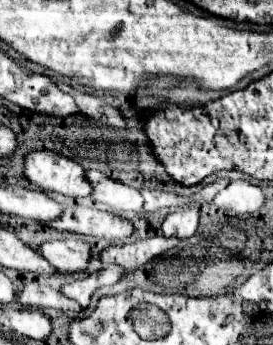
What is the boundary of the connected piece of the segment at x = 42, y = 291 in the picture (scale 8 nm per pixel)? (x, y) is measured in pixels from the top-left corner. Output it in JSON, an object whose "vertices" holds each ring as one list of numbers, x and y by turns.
{"vertices":[[30,280,24,284,24,288,16,294,16,302,24,306,36,306,36,308,54,308,54,310,66,310,66,312,80,312,82,306,70,298,66,298,62,292,56,292,48,286,38,284,36,280]]}

